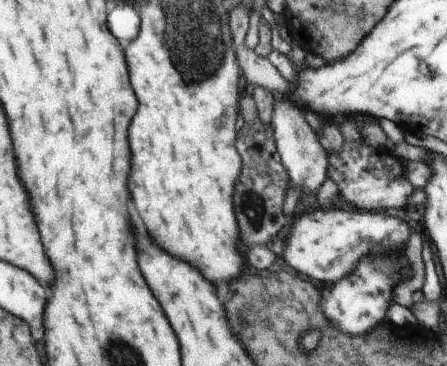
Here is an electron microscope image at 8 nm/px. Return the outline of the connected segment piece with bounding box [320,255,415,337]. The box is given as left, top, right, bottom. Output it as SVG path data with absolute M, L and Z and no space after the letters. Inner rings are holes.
M405 256L367 257L357 264L357 268L349 276L320 286L320 309L329 326L351 336L363 337L388 321L385 314L389 304L393 302L393 287L399 281L409 280L412 273L415 271L411 270Z

